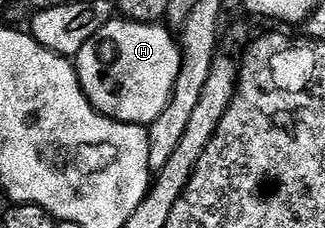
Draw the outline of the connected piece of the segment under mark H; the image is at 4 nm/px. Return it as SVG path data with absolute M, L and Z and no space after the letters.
M118 16L113 22L101 26L96 36L92 36L92 40L88 40L84 48L80 48L76 56L78 79L86 98L99 114L113 118L116 122L149 127L150 123L156 120L156 116L160 116L160 112L168 108L168 100L180 76L182 47L179 39L175 35L173 38L164 27L165 25L157 22L130 22Z

